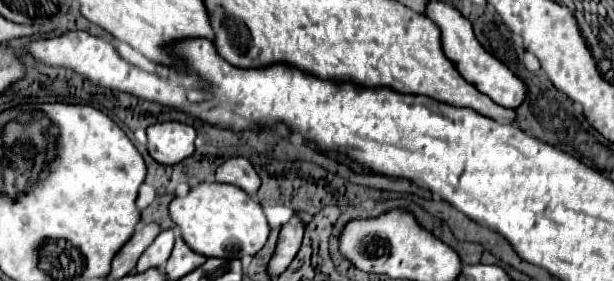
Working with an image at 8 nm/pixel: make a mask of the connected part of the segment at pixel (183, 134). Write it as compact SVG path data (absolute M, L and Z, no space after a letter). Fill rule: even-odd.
M164 121L148 127L148 153L164 165L174 165L194 153L196 131L192 125Z

